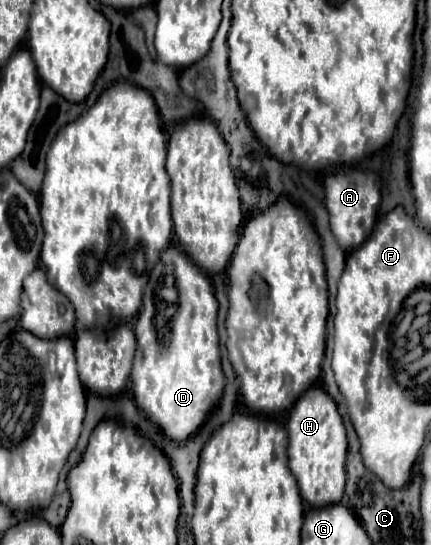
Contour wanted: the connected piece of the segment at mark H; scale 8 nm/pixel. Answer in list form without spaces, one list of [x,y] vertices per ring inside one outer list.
[[[311,387],[289,413],[289,469],[299,483],[303,501],[311,507],[325,507],[341,503],[345,491],[345,461],[347,461],[347,435],[343,417],[337,403],[323,387]]]

